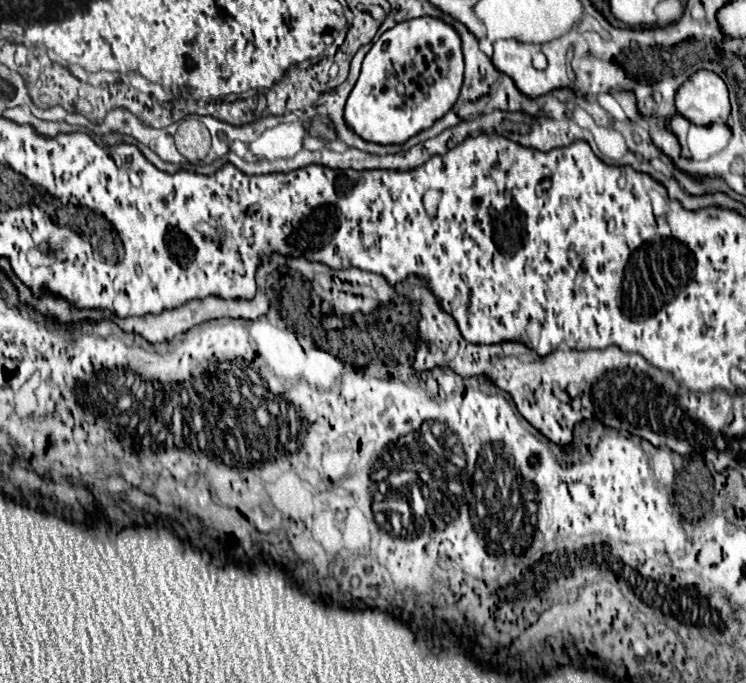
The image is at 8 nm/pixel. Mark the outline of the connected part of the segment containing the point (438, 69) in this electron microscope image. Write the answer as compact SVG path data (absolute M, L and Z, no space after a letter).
M416 17L396 23L366 53L360 77L344 105L344 121L364 141L402 145L452 109L462 77L460 37L452 25L436 17Z

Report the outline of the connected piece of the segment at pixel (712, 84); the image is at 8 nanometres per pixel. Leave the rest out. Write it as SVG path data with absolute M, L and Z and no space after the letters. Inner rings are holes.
M696 71L676 93L676 109L694 125L726 123L728 87L714 71Z

